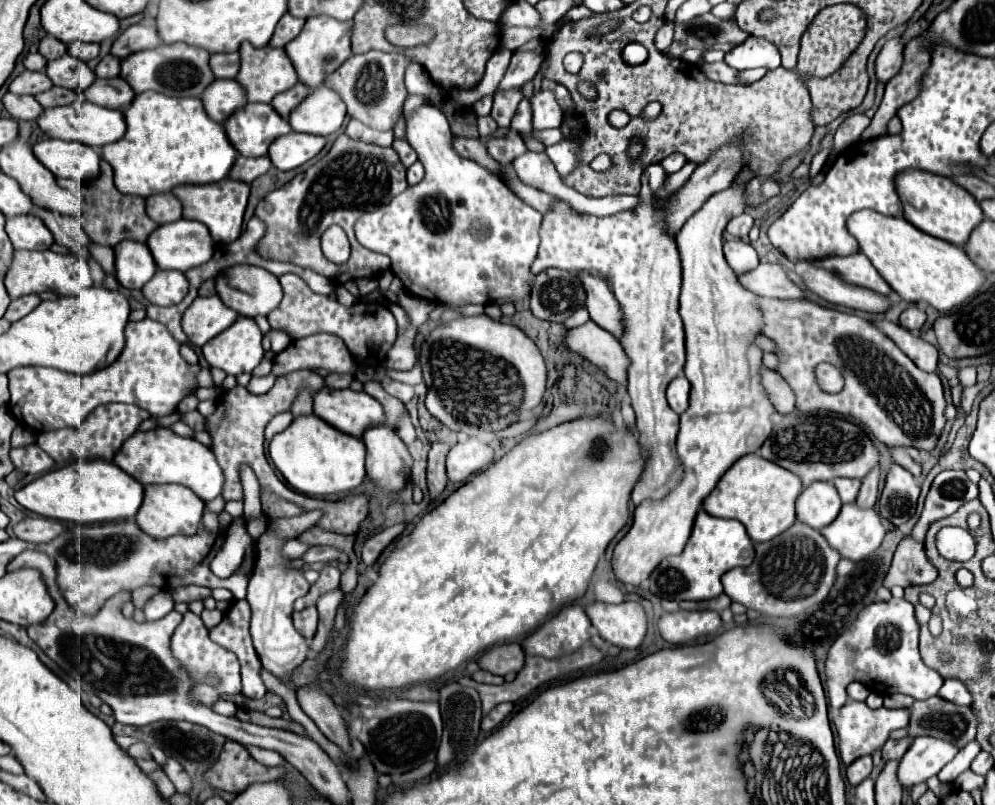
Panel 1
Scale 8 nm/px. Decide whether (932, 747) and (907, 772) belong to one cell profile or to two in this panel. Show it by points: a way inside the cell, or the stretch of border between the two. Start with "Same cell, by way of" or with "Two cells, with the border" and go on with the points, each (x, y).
Same cell, by way of (913, 769)

